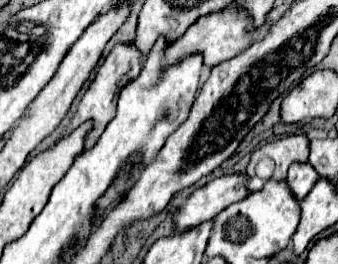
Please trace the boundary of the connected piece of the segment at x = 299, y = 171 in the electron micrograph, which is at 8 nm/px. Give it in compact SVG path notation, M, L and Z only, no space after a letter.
M307 162L307 164L293 164L289 168L289 174L287 174L285 182L291 188L295 200L303 200L311 192L311 188L315 186L317 178L319 178L319 174Z

